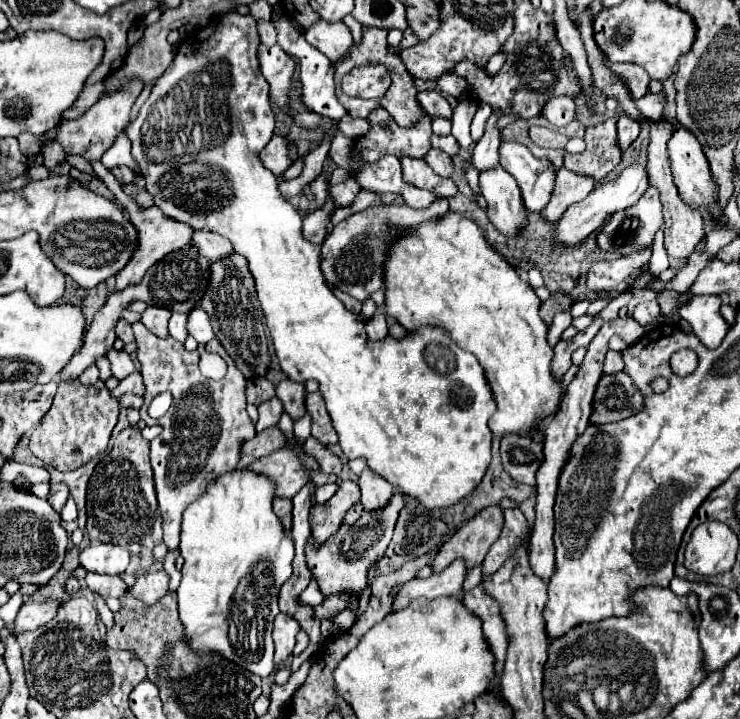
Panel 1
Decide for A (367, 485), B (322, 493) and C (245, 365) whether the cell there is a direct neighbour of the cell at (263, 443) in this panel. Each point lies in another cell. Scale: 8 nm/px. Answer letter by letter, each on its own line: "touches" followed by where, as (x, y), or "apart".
A: apart
B: apart
C: apart

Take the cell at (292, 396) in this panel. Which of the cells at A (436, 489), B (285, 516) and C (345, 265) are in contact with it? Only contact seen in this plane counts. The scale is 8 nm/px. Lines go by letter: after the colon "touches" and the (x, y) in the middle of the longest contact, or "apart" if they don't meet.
A: touches (293, 380)
B: apart
C: apart

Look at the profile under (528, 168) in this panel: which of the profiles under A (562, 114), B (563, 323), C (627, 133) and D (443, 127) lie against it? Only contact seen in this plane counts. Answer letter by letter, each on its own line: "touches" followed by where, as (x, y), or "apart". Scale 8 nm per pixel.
A: apart
B: apart
C: apart
D: apart

